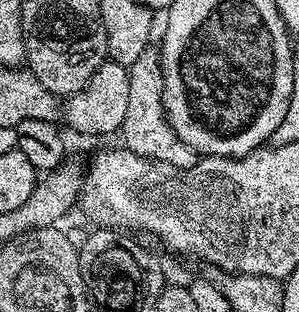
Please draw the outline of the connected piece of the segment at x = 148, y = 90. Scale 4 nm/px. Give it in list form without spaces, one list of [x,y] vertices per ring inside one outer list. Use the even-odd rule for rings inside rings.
[[[152,44],[133,60],[129,67],[129,105],[125,108],[125,120],[121,131],[122,145],[143,158],[152,158],[177,168],[193,168],[200,160],[200,154],[185,140],[173,132],[167,123],[167,113],[163,107],[163,67],[159,65],[159,46]]]

